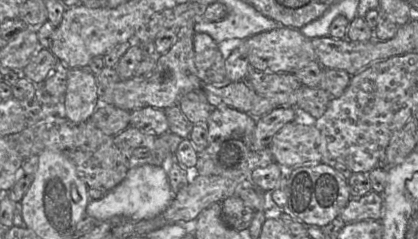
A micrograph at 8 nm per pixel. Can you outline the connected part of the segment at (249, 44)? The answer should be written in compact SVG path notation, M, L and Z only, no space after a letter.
M281 26L268 32L256 34L244 40L249 66L264 73L294 73L315 59L312 40L300 30Z

